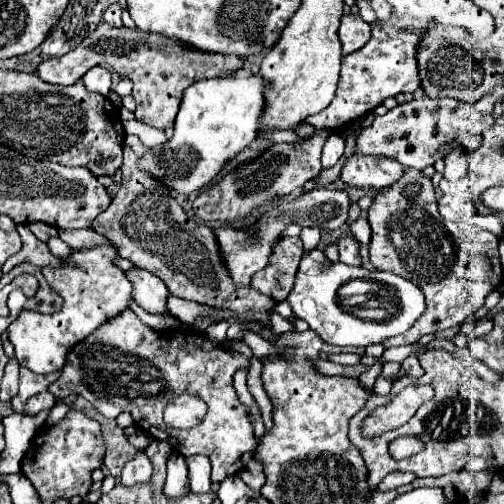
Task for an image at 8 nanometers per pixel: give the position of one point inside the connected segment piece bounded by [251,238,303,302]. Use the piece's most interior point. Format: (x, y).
(276, 280)

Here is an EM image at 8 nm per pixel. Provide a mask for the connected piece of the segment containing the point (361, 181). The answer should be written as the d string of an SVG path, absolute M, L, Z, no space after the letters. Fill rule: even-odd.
M351 156L341 172L341 180L355 188L387 188L401 174L405 174L405 166L397 160L389 158L373 158L373 156Z

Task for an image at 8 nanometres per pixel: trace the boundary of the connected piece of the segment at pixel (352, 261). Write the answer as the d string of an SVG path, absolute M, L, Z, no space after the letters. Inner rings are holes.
M351 236L337 238L337 248L339 248L339 254L341 254L341 262L345 262L349 266L361 266L359 244Z

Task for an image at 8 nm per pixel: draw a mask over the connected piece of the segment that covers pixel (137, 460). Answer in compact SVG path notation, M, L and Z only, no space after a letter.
M137 452L133 460L129 460L123 468L121 474L121 484L123 486L141 486L145 482L149 482L151 478L151 462L143 452Z

